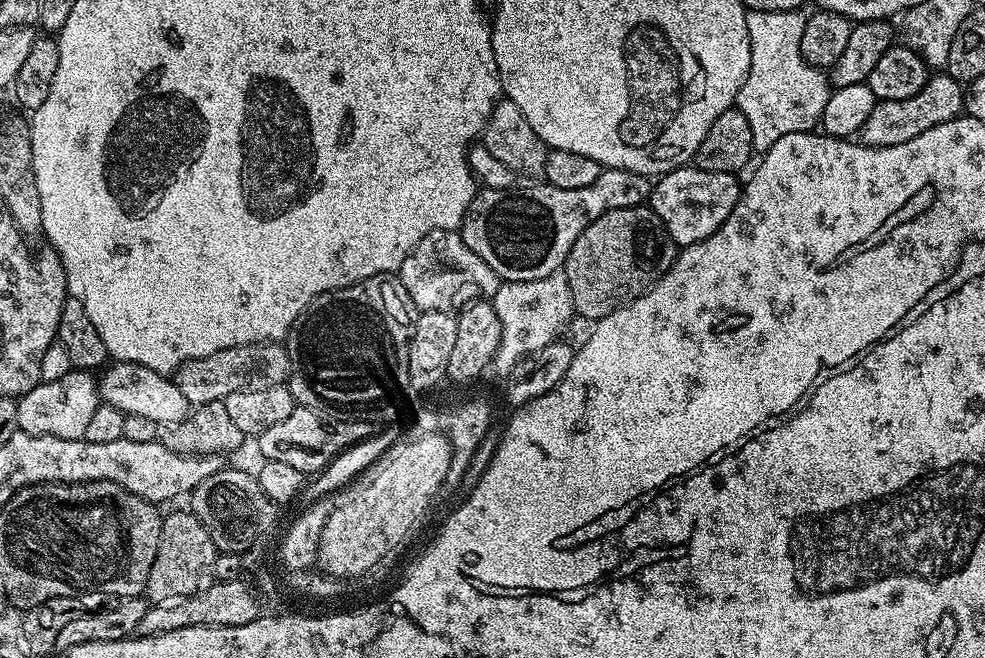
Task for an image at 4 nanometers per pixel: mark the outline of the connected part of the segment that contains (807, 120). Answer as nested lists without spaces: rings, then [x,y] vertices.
[[[766,10],[746,11],[746,30],[750,38],[750,74],[746,74],[746,82],[736,95],[735,107],[746,114],[746,122],[750,122],[752,146],[757,153],[764,153],[774,146],[778,138],[786,134],[813,131],[820,124],[822,114],[826,110],[826,102],[830,95],[830,80],[821,69],[810,66],[806,58],[802,58],[802,30],[806,30],[809,13],[804,10],[795,12],[767,12]]]

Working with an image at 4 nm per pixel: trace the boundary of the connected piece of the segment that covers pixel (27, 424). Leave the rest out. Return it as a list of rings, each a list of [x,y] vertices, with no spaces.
[[[73,370],[55,382],[41,380],[25,396],[19,397],[16,400],[17,426],[19,431],[31,436],[82,440],[94,410],[98,410],[101,403],[97,377],[88,370]]]

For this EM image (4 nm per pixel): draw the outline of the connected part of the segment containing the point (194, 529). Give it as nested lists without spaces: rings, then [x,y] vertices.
[[[192,511],[165,515],[160,526],[158,554],[154,558],[154,566],[150,566],[147,599],[152,604],[166,604],[202,594],[202,590],[210,590],[210,586],[217,581],[217,555],[214,538],[210,538],[206,526],[202,526],[202,522]]]

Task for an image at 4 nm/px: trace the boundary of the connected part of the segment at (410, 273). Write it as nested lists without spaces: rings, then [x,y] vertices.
[[[434,230],[414,246],[414,250],[402,262],[398,273],[406,294],[416,304],[420,312],[442,310],[455,313],[466,304],[476,300],[491,298],[500,289],[501,279],[466,246],[463,235],[455,230]]]

